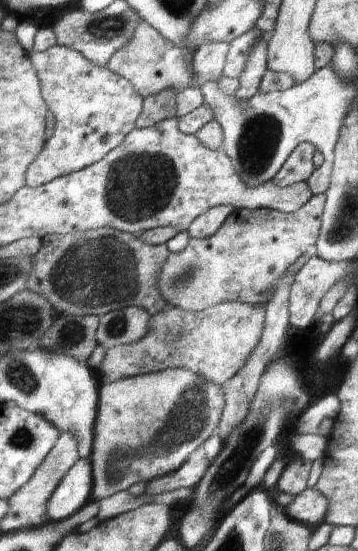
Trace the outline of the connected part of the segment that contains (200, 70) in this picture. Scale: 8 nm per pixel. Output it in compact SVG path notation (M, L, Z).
M203 43L192 55L198 83L211 83L222 76L230 43Z

